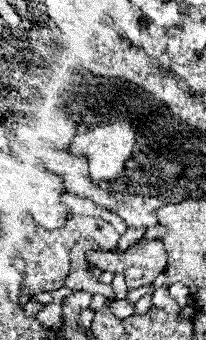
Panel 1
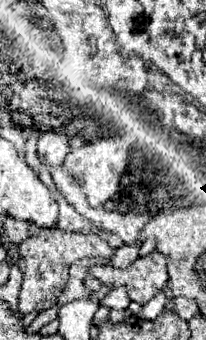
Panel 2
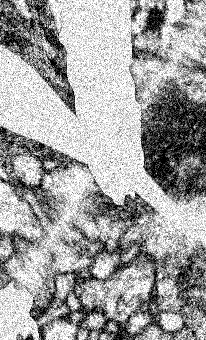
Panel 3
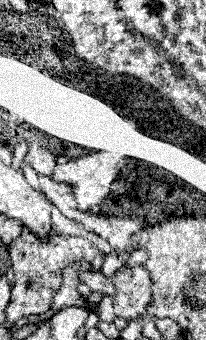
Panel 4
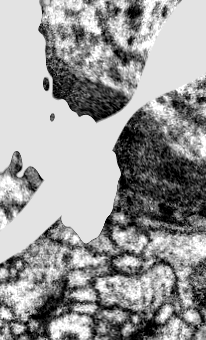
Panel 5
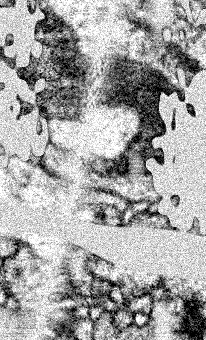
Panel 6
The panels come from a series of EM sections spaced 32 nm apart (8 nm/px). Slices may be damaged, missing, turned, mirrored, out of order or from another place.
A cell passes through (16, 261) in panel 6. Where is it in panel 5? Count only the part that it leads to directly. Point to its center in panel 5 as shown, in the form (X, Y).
(38, 290)

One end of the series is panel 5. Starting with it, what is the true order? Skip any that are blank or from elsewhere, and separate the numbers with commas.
5, 3, 2, 4, 1, 6

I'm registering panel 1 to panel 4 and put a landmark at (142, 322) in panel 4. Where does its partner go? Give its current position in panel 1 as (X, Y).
(156, 290)

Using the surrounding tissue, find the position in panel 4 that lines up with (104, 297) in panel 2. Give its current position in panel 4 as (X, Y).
(92, 308)

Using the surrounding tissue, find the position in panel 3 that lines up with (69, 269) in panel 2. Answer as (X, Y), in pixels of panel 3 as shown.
(56, 280)

